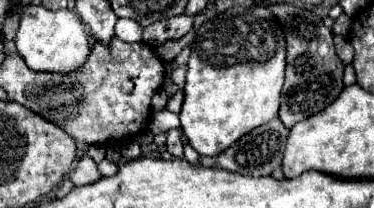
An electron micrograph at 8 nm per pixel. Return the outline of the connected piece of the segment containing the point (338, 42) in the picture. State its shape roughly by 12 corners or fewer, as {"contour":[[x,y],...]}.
{"contour":[[335,36],[337,56],[343,64],[353,62],[349,38]]}

